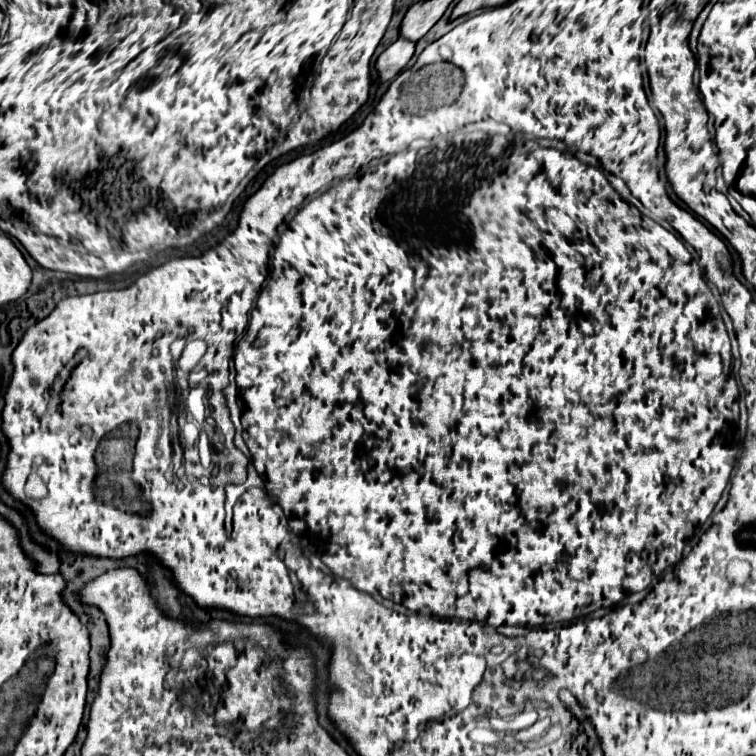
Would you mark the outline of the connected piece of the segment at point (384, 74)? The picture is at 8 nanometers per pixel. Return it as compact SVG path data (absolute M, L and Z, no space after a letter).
M402 36L394 44L390 44L376 60L380 80L382 82L392 80L396 74L400 74L404 70L404 66L410 62L410 58L414 56L414 48L416 48L416 44Z

